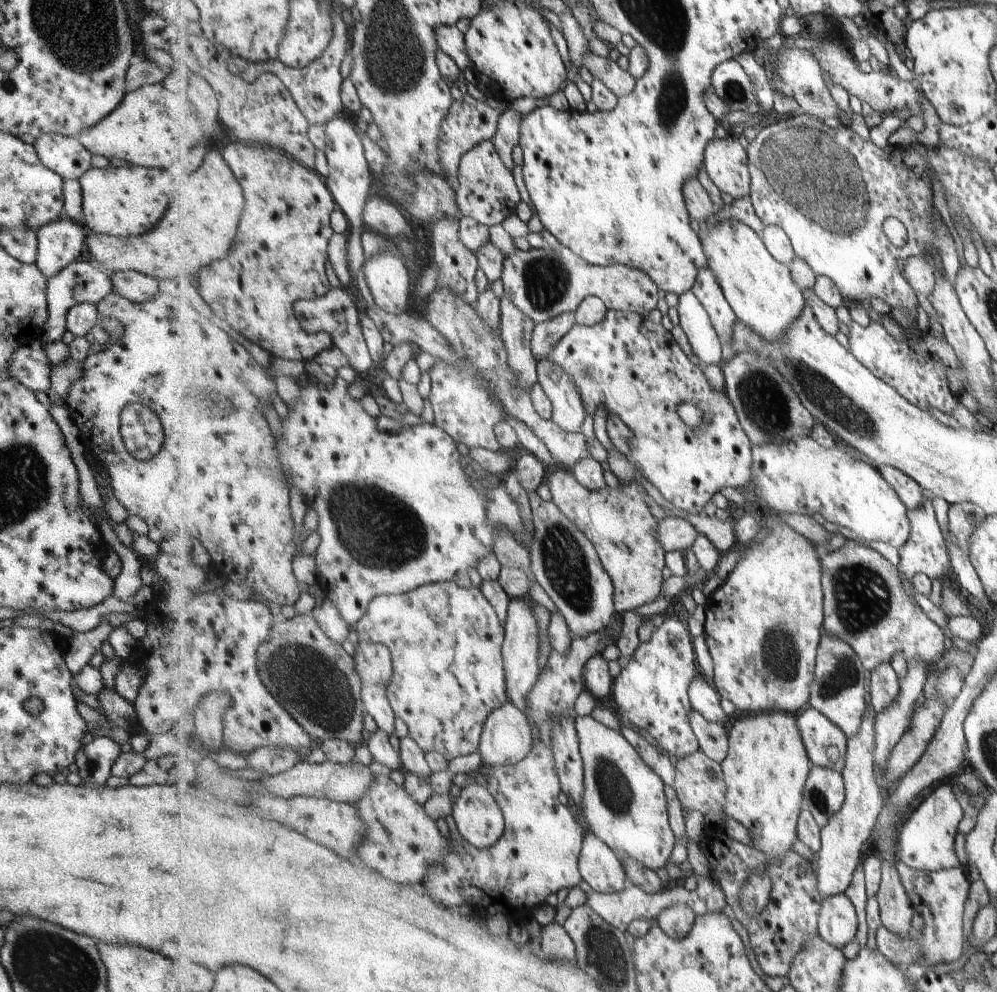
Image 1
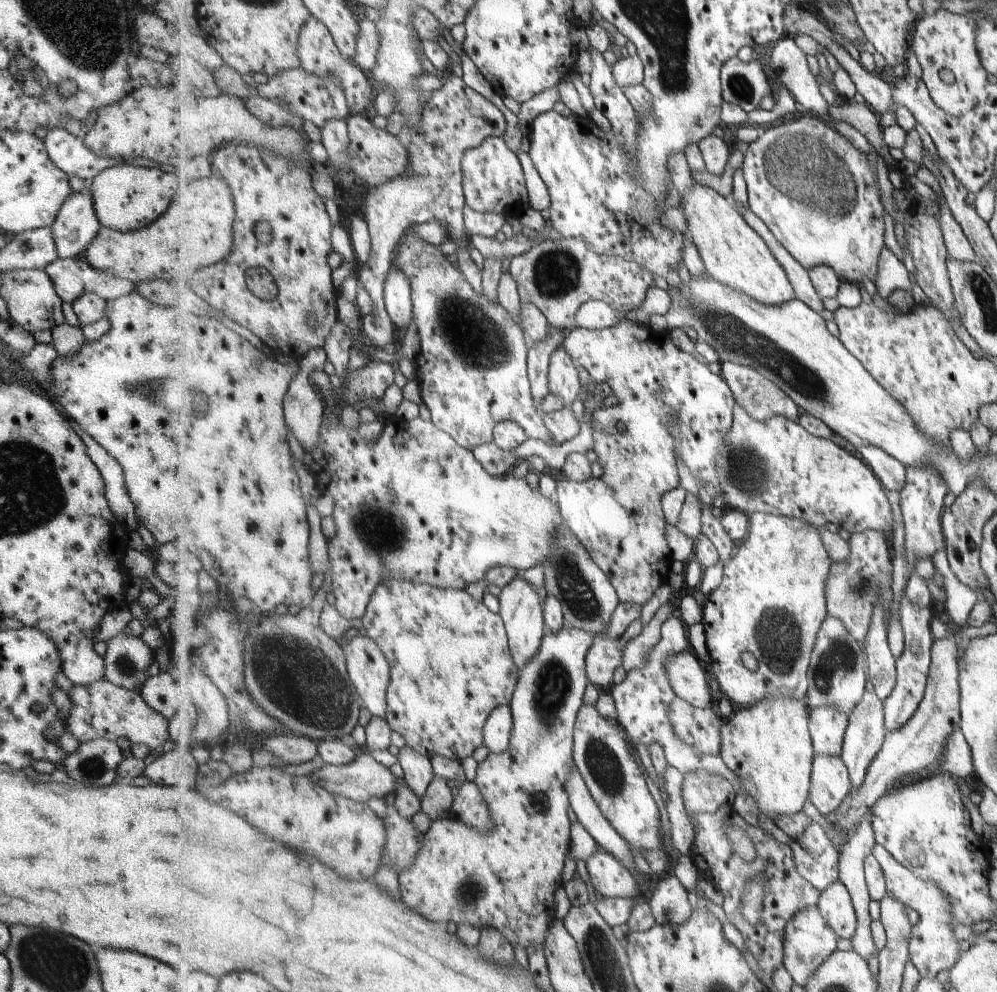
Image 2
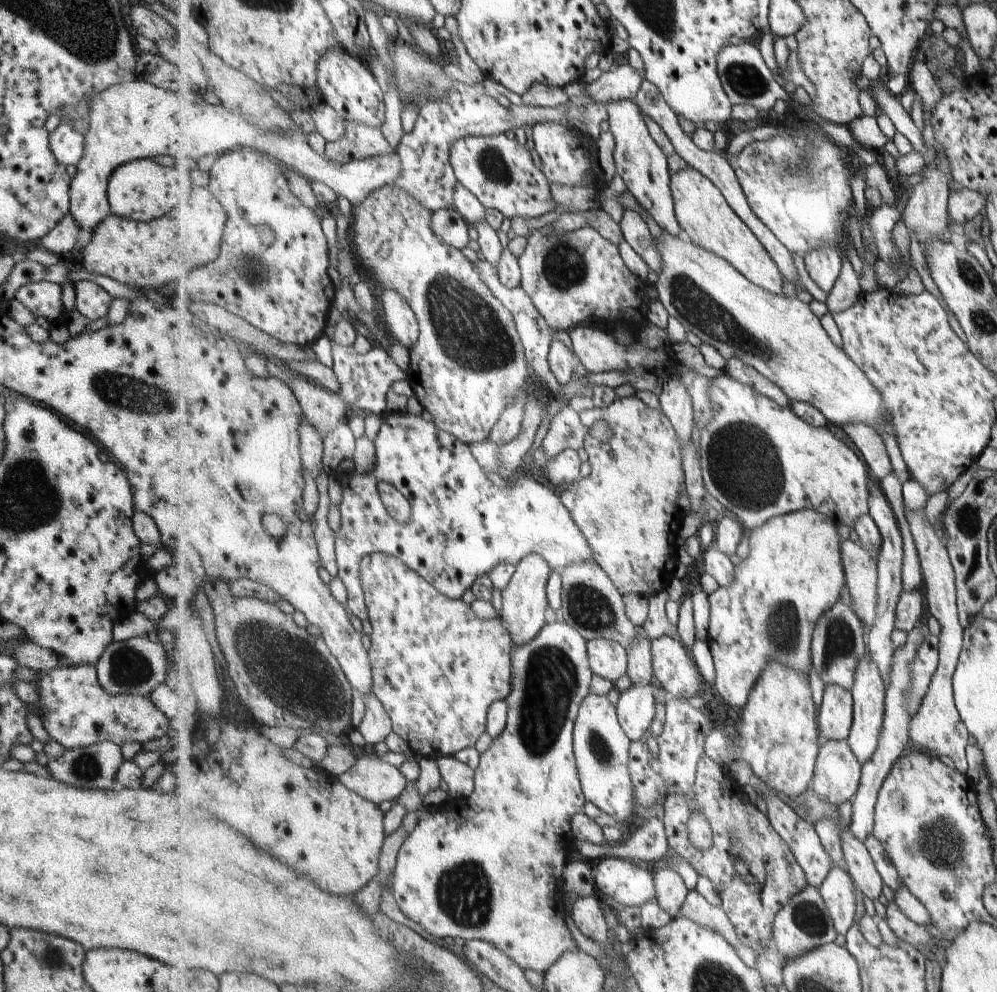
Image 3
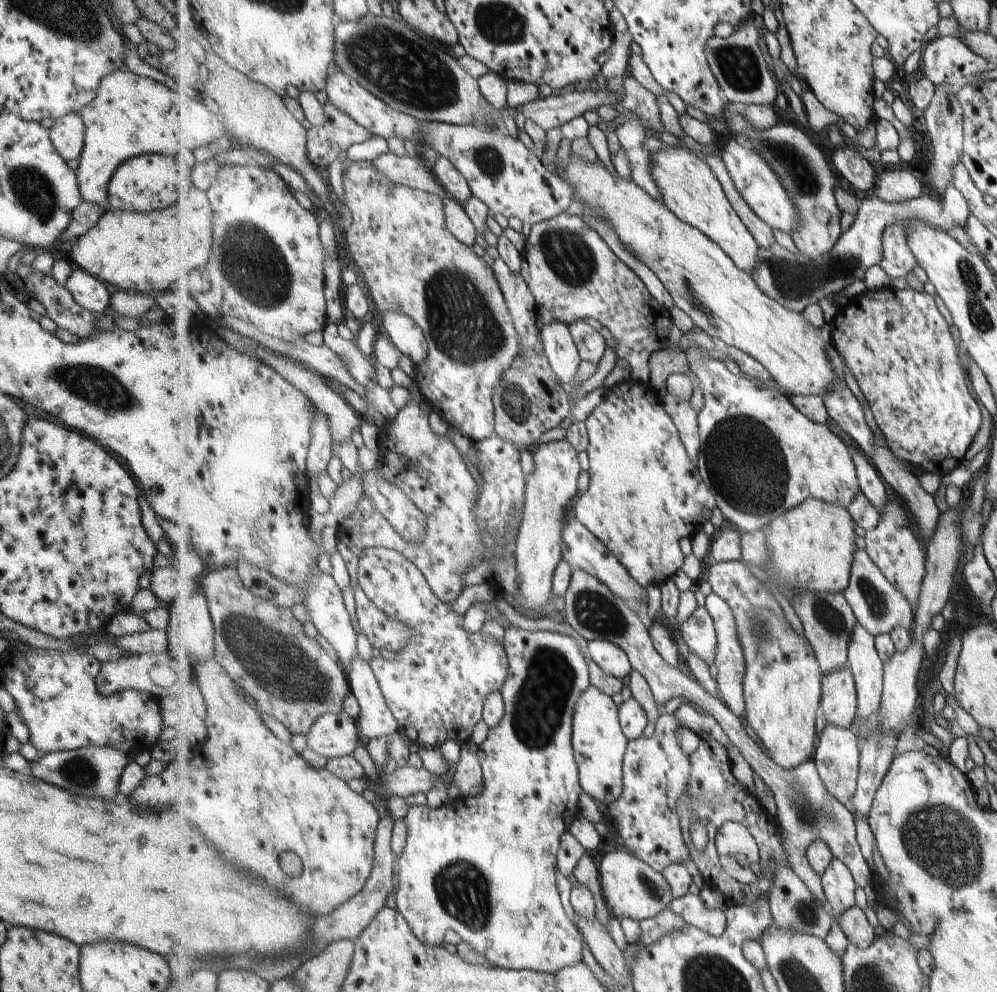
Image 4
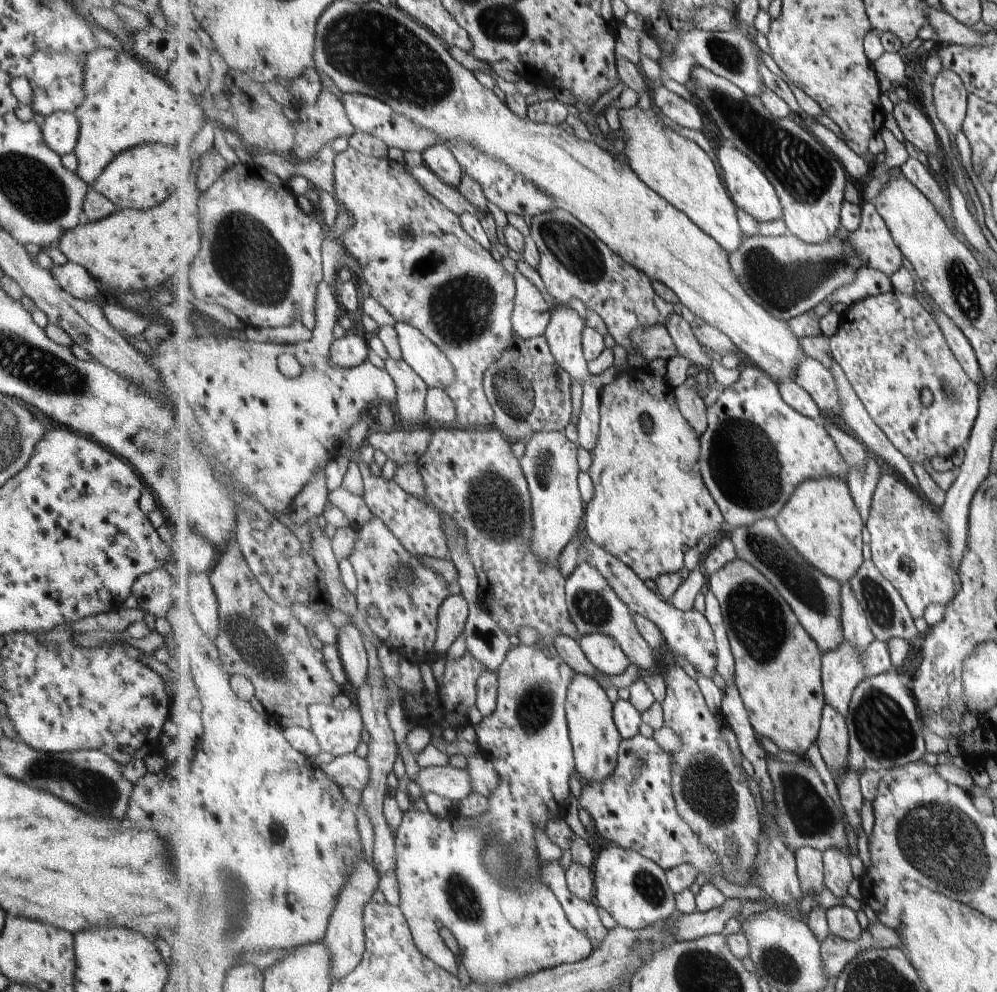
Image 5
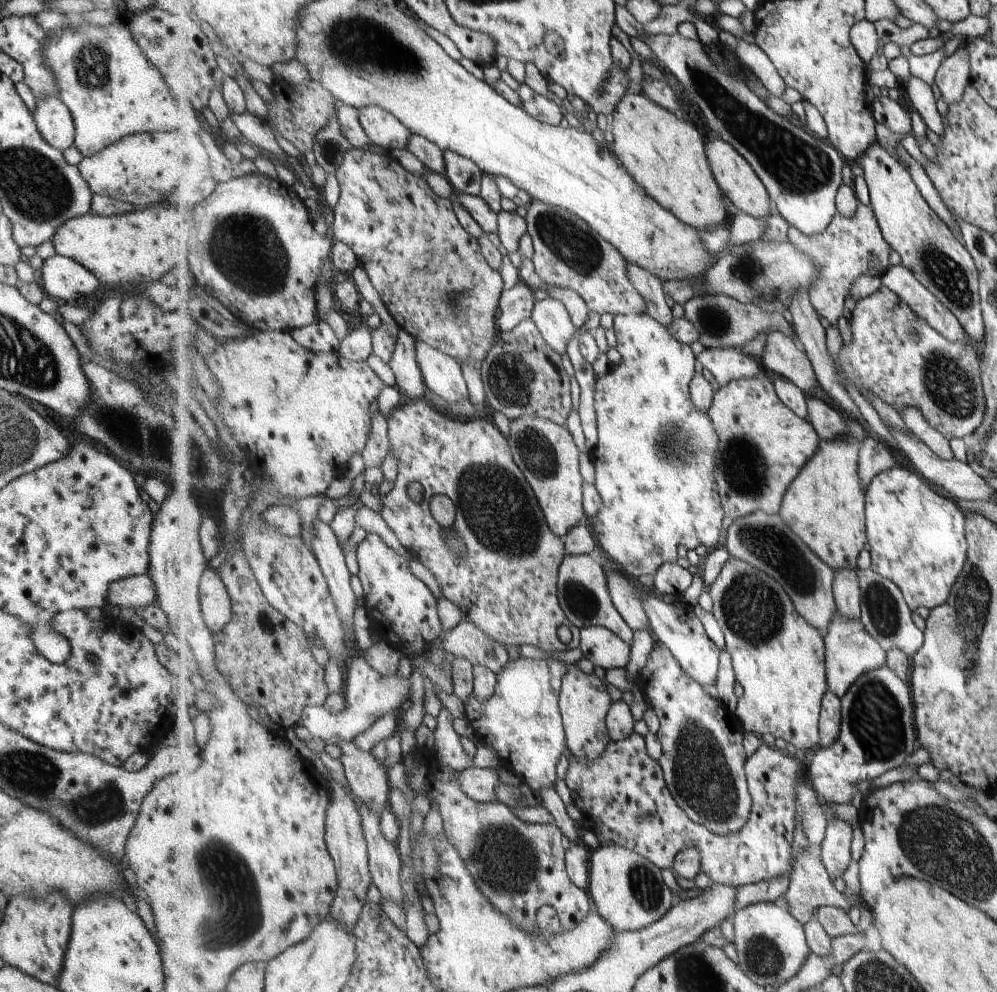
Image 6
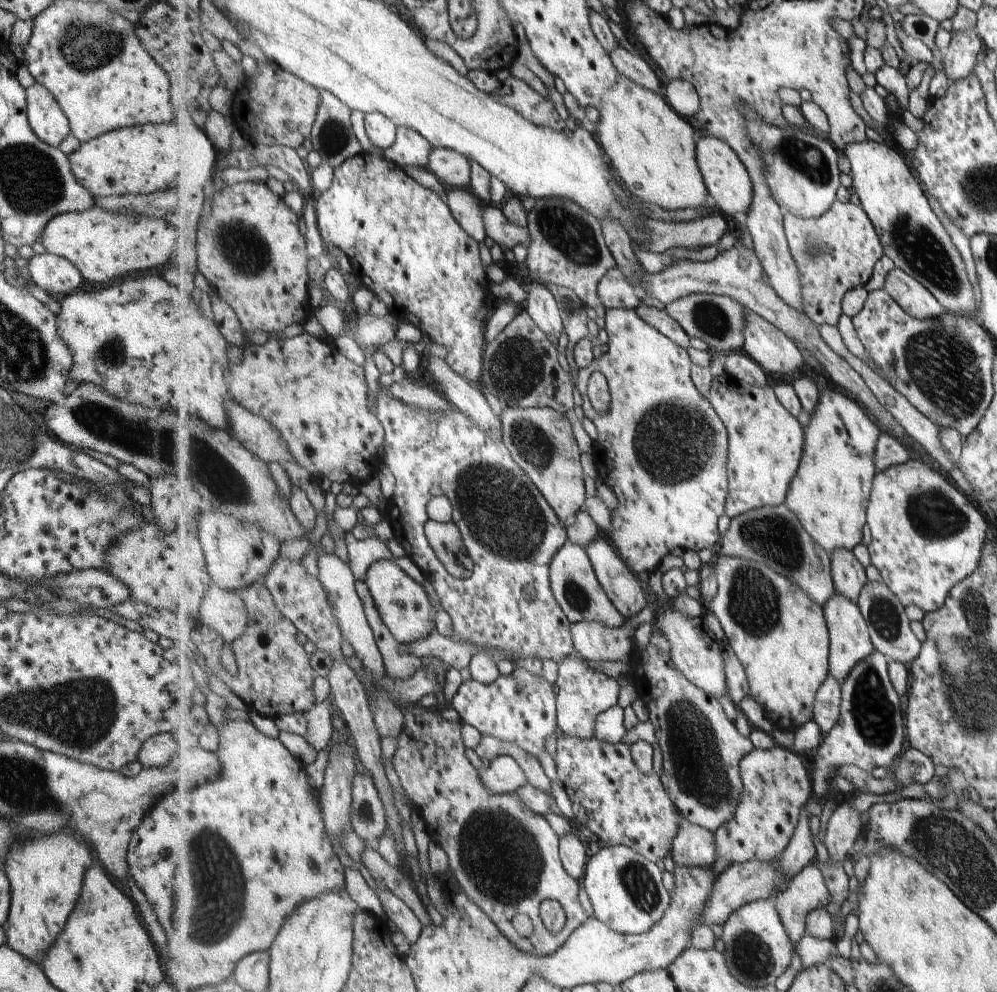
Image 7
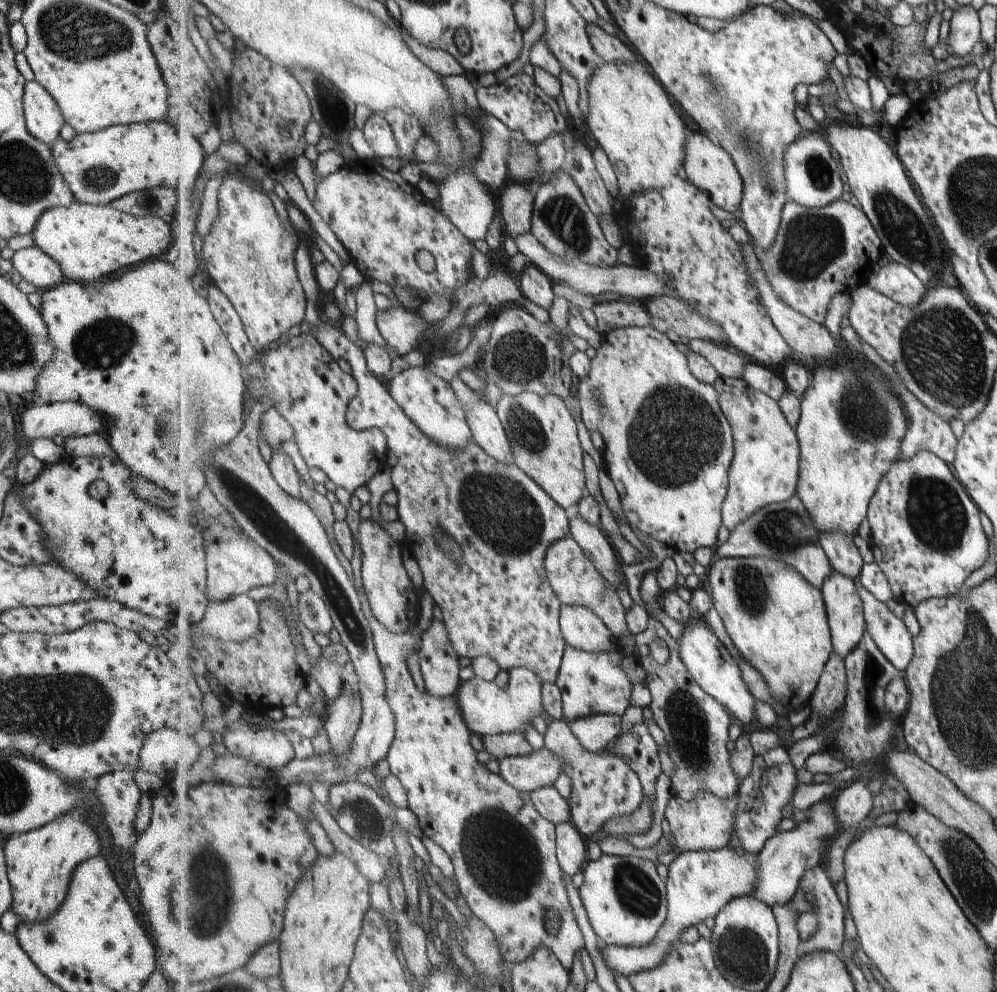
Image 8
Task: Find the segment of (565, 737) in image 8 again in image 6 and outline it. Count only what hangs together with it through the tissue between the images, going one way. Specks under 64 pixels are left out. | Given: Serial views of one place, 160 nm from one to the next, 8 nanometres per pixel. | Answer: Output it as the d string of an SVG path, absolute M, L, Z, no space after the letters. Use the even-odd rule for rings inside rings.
M633 733L626 739L611 741L604 753L596 761L573 759L569 762L564 776L566 786L570 788L573 803L581 810L587 820L585 828L595 832L603 845L615 844L627 846L646 856L661 868L674 868L676 856L687 847L697 847L702 854L702 870L714 883L730 884L736 887L771 880L791 872L792 844L795 836L796 806L798 786L805 780L803 764L797 760L792 750L771 748L766 743L748 757L745 765L748 787L752 794L752 813L747 825L739 832L717 834L705 825L696 823L679 806L666 783L664 768L649 753L644 736Z

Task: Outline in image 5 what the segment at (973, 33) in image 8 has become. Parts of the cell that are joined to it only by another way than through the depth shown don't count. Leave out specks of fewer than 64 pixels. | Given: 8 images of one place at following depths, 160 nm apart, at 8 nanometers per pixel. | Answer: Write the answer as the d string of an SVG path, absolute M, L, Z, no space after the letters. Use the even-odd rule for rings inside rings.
M948 68L935 76L934 110L946 130L955 134L962 130L968 114L968 87L960 74Z

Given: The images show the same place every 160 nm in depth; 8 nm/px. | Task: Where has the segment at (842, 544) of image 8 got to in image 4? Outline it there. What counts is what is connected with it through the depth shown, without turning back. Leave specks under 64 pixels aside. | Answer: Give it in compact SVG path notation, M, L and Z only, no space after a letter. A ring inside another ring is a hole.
M859 622L849 643L848 665L856 678L857 717L860 721L873 720L882 704L885 662L876 649L876 636Z

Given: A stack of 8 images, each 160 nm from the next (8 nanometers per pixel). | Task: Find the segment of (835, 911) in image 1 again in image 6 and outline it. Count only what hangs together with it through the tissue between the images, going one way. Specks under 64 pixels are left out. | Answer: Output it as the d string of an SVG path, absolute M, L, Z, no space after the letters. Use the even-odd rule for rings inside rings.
M829 818L825 840L821 844L821 859L831 877L841 877L851 864L853 827L839 818Z

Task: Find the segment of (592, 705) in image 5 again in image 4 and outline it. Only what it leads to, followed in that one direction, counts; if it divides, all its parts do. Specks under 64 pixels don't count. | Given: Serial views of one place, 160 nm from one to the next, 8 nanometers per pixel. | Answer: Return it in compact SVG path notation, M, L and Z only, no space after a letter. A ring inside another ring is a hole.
M589 685L576 704L572 726L572 745L576 750L576 761L580 767L580 783L589 794L603 807L623 793L624 758L629 744L628 736L620 723L620 707L615 700L597 686Z

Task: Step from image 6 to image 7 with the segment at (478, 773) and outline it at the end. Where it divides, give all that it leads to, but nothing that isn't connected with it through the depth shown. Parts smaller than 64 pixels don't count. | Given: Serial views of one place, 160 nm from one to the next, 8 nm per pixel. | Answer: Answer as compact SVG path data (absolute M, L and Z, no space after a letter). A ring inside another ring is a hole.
M509 755L497 757L480 773L494 793L515 793L529 784L525 768Z

